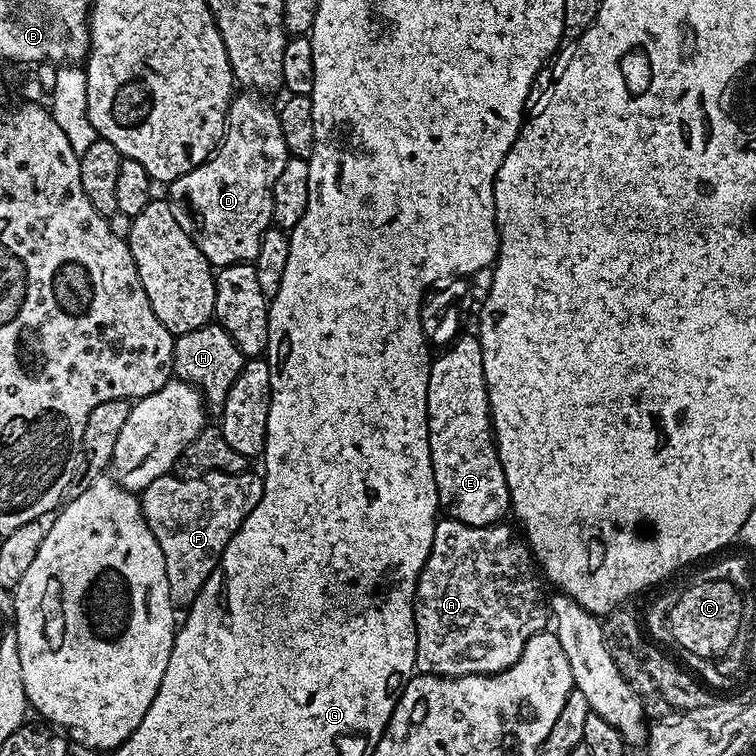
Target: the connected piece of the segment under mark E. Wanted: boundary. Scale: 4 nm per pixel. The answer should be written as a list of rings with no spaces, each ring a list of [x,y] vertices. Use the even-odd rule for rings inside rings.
[[[457,335],[432,362],[426,394],[430,458],[440,503],[446,512],[448,508],[447,515],[466,526],[485,528],[509,515],[512,499],[496,453],[480,337],[464,335]]]

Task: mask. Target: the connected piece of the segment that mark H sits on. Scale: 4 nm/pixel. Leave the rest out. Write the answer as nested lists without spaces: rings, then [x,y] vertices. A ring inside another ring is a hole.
[[[209,322],[198,330],[190,330],[175,337],[172,346],[172,367],[175,375],[184,383],[191,384],[209,409],[223,409],[226,394],[230,394],[230,386],[234,386],[245,359],[219,322]]]

